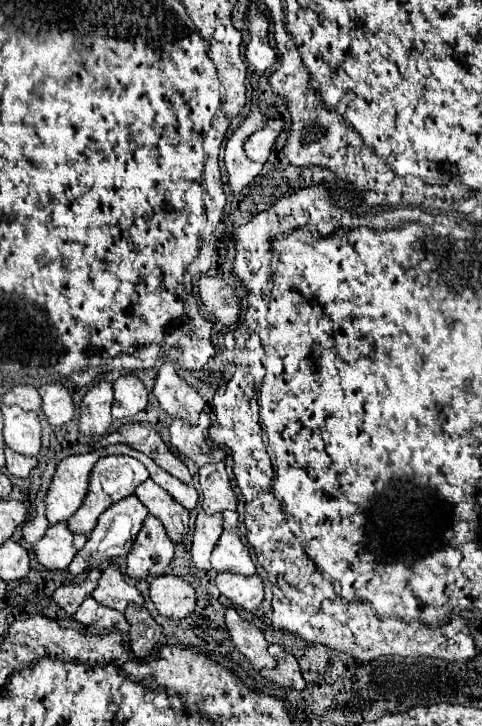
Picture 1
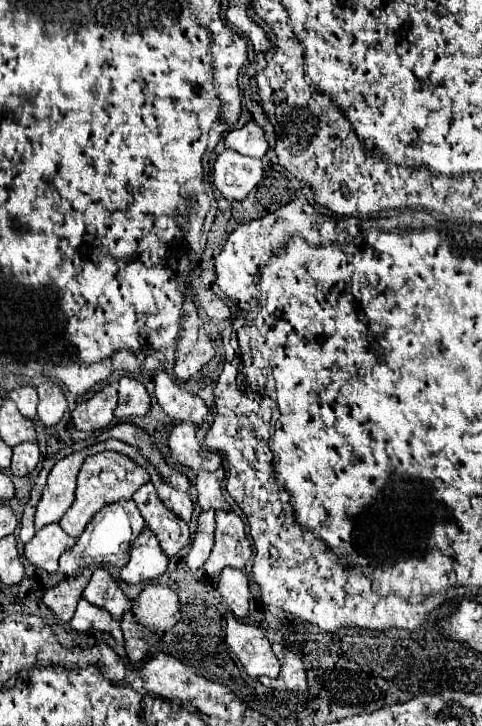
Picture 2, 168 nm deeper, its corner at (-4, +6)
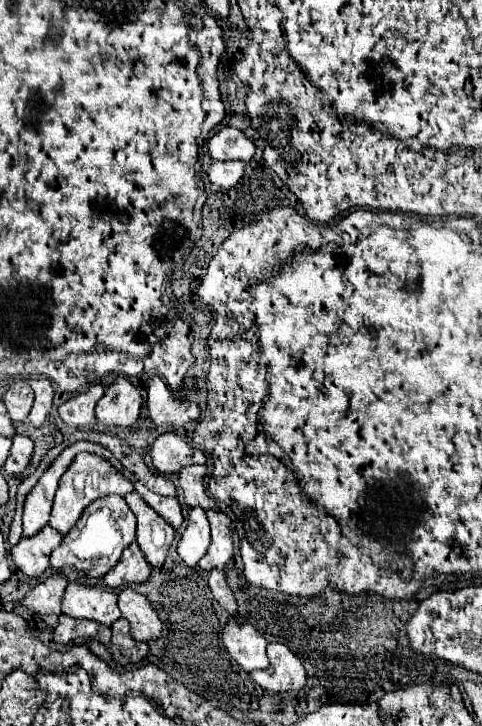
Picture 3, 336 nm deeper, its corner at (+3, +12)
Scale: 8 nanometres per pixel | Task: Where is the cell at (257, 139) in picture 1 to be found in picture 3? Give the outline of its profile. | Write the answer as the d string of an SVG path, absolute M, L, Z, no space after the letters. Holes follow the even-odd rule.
M224 126L208 140L208 150L214 160L244 160L248 162L254 152L254 140L234 126Z

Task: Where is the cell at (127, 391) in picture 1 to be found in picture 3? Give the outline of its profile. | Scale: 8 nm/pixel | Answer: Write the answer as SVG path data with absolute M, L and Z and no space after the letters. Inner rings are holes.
M116 376L116 380L106 388L104 398L96 404L96 418L104 424L130 426L136 422L142 406L142 394L126 378Z

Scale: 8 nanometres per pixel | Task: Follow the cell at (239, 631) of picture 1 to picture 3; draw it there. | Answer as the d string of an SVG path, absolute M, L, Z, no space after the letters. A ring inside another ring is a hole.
M228 620L222 642L228 650L228 654L240 664L242 670L252 672L256 668L266 668L268 656L266 656L266 638L250 624L238 624L234 620Z

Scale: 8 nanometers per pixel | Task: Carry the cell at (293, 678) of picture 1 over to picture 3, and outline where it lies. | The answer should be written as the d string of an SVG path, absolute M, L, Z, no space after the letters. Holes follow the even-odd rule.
M278 642L268 644L270 666L266 670L254 670L250 676L258 686L268 692L302 690L306 684L306 670L294 652Z

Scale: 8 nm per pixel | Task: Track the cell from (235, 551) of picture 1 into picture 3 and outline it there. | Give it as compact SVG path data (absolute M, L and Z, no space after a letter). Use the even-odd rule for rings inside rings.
M208 510L208 520L212 528L212 542L208 552L202 556L198 566L202 570L224 568L234 556L234 540L232 540L232 520L224 512Z

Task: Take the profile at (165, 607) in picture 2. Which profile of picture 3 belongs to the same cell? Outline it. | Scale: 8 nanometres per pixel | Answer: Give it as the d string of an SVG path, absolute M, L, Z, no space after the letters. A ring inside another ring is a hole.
M124 588L118 594L118 608L122 616L130 622L130 634L138 642L148 642L150 638L156 638L164 628L150 598L132 588Z

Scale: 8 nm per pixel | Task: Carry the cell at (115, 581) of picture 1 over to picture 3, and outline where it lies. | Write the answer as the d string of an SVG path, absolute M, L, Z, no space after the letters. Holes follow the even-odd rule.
M70 582L62 598L62 614L74 618L88 618L110 626L120 618L116 594L84 582Z

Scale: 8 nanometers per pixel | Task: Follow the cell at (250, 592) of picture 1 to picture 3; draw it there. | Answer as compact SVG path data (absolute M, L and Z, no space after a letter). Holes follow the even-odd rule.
M214 568L208 576L208 586L210 586L214 598L218 600L218 604L222 608L226 608L230 614L236 614L236 600L234 600L234 594L232 594L228 582L226 582L226 572Z

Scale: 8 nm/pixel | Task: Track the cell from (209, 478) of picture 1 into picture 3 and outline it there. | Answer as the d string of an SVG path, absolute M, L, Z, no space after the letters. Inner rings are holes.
M188 466L180 470L180 486L184 490L184 498L188 506L200 506L204 510L216 508L216 502L206 494L204 488L206 466Z

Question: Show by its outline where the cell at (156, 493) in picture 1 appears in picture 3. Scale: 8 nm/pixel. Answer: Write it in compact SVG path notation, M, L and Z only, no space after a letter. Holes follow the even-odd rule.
M134 490L126 494L126 504L138 518L138 532L136 532L136 542L142 548L146 560L152 566L158 566L164 562L170 544L174 542L176 530L162 518L158 512L154 512L142 496Z

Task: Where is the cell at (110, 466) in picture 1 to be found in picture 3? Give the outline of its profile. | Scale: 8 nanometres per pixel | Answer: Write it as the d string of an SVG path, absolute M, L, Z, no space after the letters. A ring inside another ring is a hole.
M82 452L74 458L74 462L70 464L70 468L66 470L66 474L60 480L60 488L56 492L52 514L50 514L50 526L56 528L60 534L66 534L76 524L76 520L84 512L84 508L88 504L92 504L96 498L102 498L106 494L126 496L132 490L134 490L134 484L122 472L118 472L108 460L104 460L102 456L96 456L96 454Z

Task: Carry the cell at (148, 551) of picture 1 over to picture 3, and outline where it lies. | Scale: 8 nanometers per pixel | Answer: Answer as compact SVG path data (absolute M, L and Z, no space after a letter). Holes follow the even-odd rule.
M132 542L120 562L104 576L104 582L110 586L110 588L118 588L122 584L134 584L134 582L146 582L148 576L152 572L152 566L150 562L144 558L138 542Z

